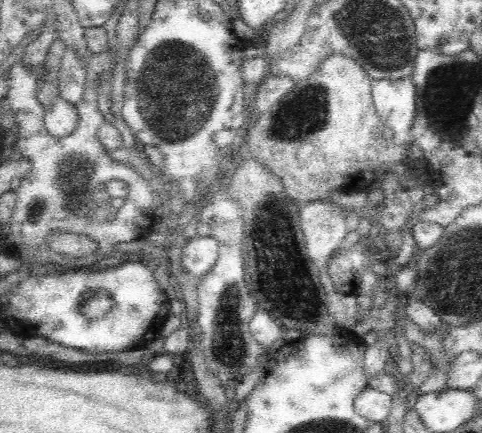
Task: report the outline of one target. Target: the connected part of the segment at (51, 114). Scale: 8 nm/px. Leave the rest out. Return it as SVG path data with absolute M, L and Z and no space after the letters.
M58 95L52 106L45 110L43 126L54 137L66 137L77 128L77 108Z

